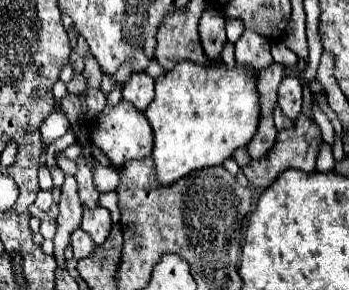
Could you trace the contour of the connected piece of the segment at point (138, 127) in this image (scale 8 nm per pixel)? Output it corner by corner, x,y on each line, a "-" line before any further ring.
121,100
117,106
105,106
103,112
91,120
91,126
93,126
93,130
89,128
91,144
95,144
107,156
111,166
121,168
125,162
133,160
133,158
151,156
151,146
153,146
151,126
147,122
145,114
135,110
135,106
131,106
131,102

